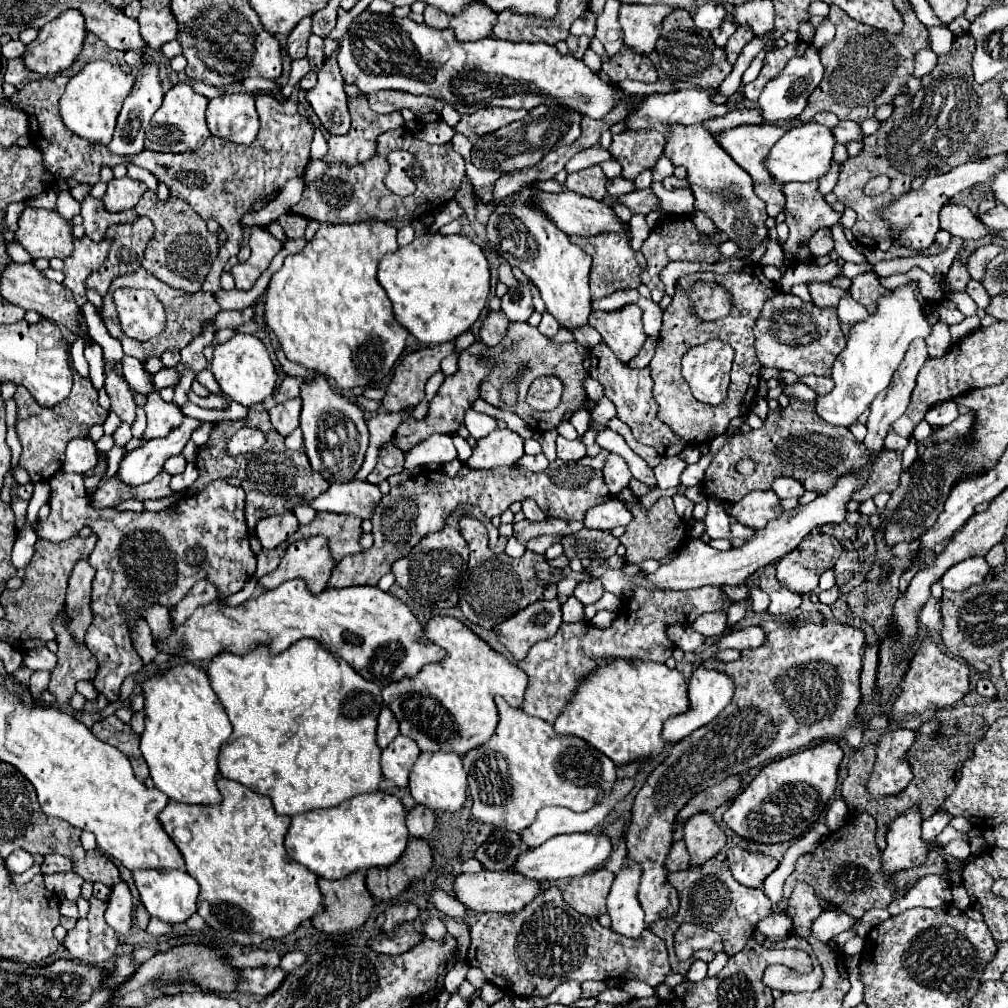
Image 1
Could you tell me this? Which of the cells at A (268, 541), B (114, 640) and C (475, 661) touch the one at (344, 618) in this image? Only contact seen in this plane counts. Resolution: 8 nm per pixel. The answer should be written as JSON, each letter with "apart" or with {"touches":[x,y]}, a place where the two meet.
{"A":"apart","B":{"touches":[193,586]},"C":{"touches":[425,664]}}

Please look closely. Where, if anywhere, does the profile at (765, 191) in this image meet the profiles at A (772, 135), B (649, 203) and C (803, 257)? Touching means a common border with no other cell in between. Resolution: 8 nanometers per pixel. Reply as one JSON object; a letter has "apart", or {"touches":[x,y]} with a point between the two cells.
{"A":{"touches":[765,183]},"B":"apart","C":{"touches":[785,198]}}

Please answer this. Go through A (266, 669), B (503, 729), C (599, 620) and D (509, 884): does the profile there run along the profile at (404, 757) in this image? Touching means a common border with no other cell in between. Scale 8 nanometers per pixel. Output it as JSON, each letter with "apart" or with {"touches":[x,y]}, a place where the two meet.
{"A":{"touches":[380,765]},"B":"apart","C":"apart","D":"apart"}

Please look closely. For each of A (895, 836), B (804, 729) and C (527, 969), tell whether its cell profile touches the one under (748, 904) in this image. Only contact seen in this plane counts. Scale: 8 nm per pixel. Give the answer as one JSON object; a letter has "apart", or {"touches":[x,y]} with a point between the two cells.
{"A":"apart","B":{"touches":[677,908]},"C":{"touches":[656,934]}}

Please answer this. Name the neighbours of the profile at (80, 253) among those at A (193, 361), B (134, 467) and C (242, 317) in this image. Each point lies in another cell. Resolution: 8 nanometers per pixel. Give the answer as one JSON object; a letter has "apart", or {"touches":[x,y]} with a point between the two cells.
{"A":"apart","B":"apart","C":"apart"}

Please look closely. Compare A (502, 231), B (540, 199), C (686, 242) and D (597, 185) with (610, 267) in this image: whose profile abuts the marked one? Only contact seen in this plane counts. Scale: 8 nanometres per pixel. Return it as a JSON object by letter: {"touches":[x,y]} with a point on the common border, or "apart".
{"A":{"touches":[590,265]},"B":{"touches":[601,234]},"C":{"touches":[645,267]},"D":"apart"}

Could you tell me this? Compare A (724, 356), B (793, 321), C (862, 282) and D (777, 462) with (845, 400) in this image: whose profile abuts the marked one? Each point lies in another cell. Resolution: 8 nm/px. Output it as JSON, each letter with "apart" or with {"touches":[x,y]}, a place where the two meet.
{"A":"apart","B":{"touches":[837,356]},"C":{"touches":[877,302]},"D":{"touches":[825,420]}}

